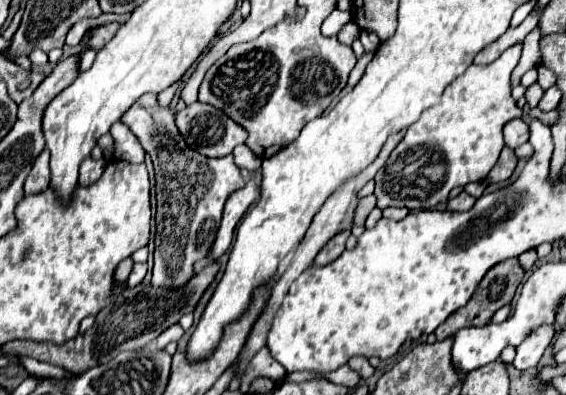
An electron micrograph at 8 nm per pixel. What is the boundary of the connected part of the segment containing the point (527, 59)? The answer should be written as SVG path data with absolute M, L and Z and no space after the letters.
M535 26L535 28L527 34L527 38L525 38L525 42L523 42L523 54L521 54L519 64L517 64L515 70L513 70L513 76L511 76L511 88L519 86L519 84L521 84L521 76L523 76L527 70L535 68L535 66L541 62L539 38L541 38L541 32L539 32L539 26Z

